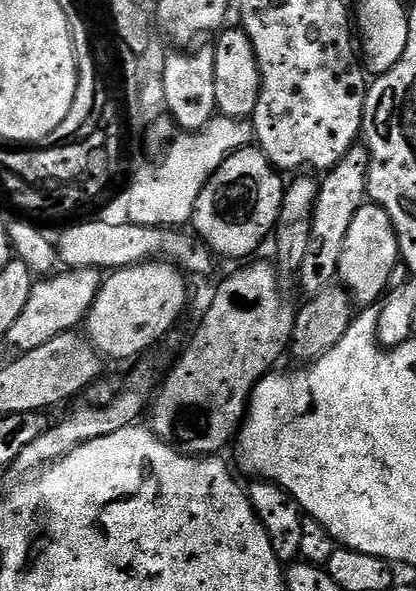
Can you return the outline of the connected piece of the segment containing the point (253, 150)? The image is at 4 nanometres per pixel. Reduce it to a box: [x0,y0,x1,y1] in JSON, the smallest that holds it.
[193,146,285,262]

